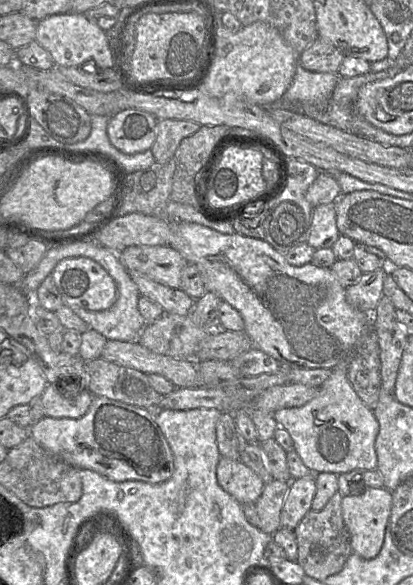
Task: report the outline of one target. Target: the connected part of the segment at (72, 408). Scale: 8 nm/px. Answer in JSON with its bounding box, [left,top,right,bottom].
[38,384,94,418]

